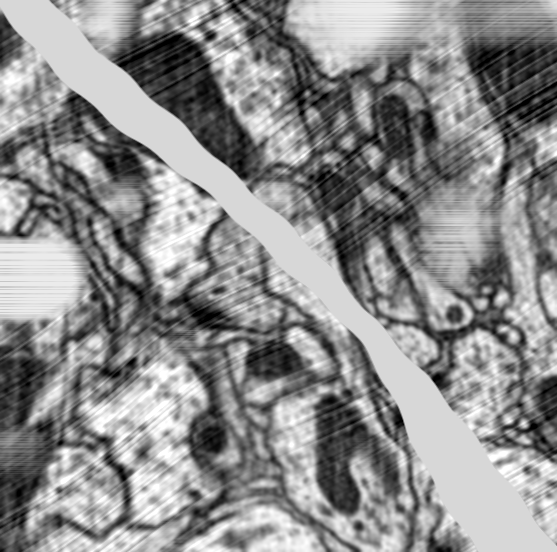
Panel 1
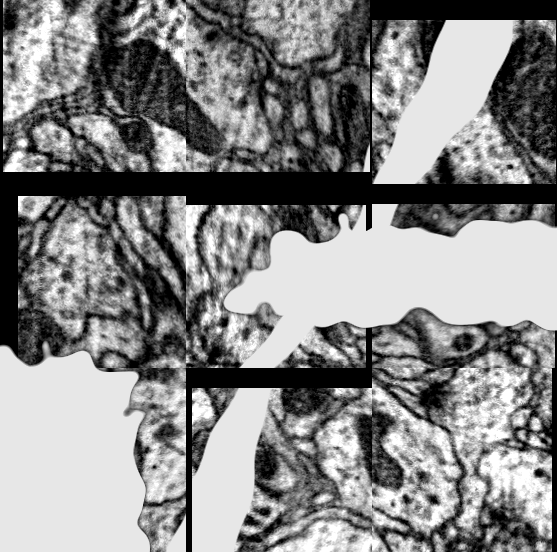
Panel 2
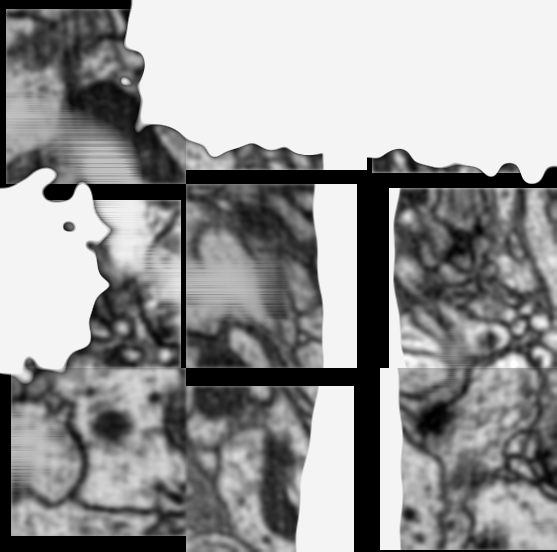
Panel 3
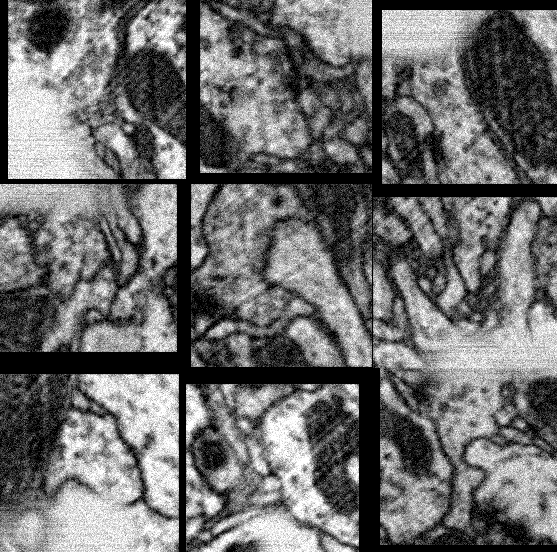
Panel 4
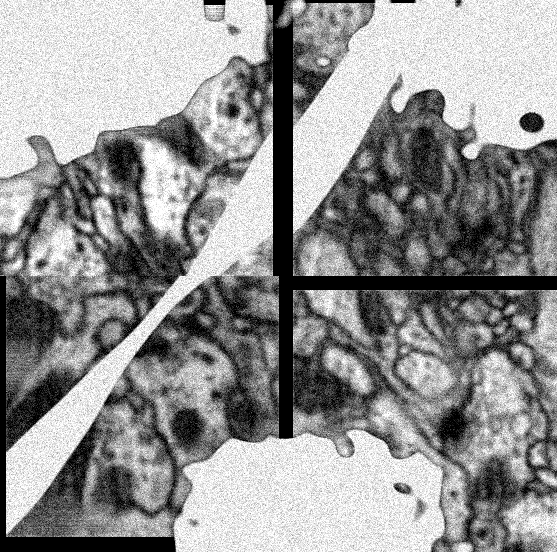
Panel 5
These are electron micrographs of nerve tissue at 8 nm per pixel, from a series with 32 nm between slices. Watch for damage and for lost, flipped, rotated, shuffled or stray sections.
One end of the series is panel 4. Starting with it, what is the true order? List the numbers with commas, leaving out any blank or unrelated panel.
4, 1, 2, 3, 5

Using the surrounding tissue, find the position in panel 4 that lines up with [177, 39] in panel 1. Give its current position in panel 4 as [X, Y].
[154, 51]

